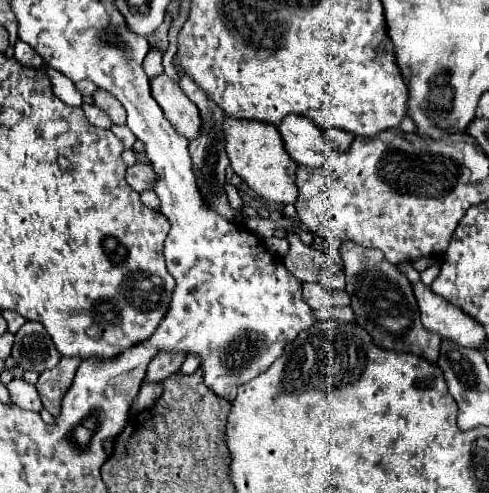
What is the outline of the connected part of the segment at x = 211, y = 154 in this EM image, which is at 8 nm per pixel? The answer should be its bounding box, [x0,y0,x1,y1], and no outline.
[179,72,237,220]

